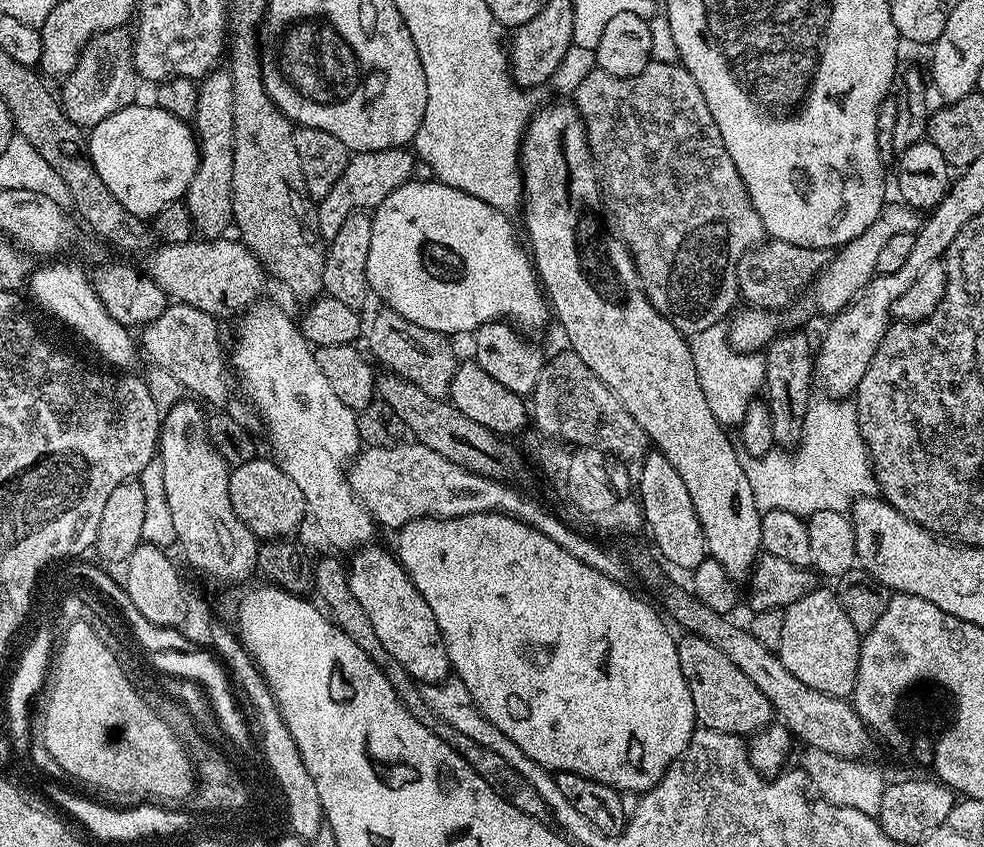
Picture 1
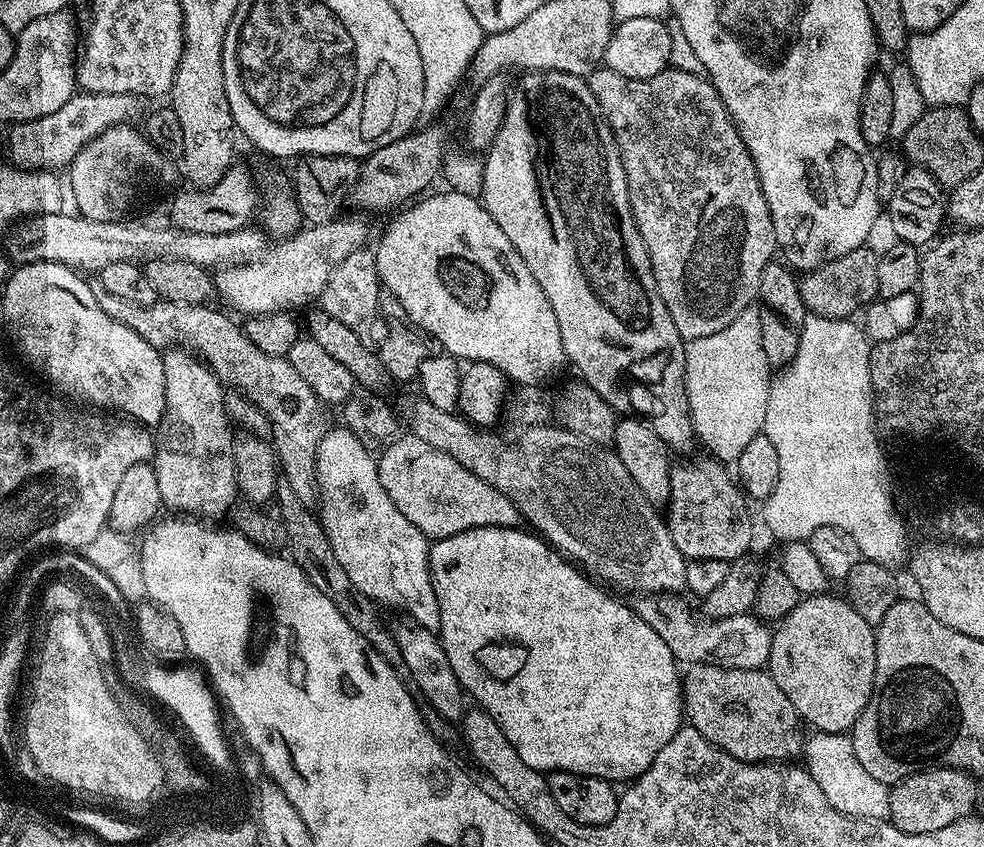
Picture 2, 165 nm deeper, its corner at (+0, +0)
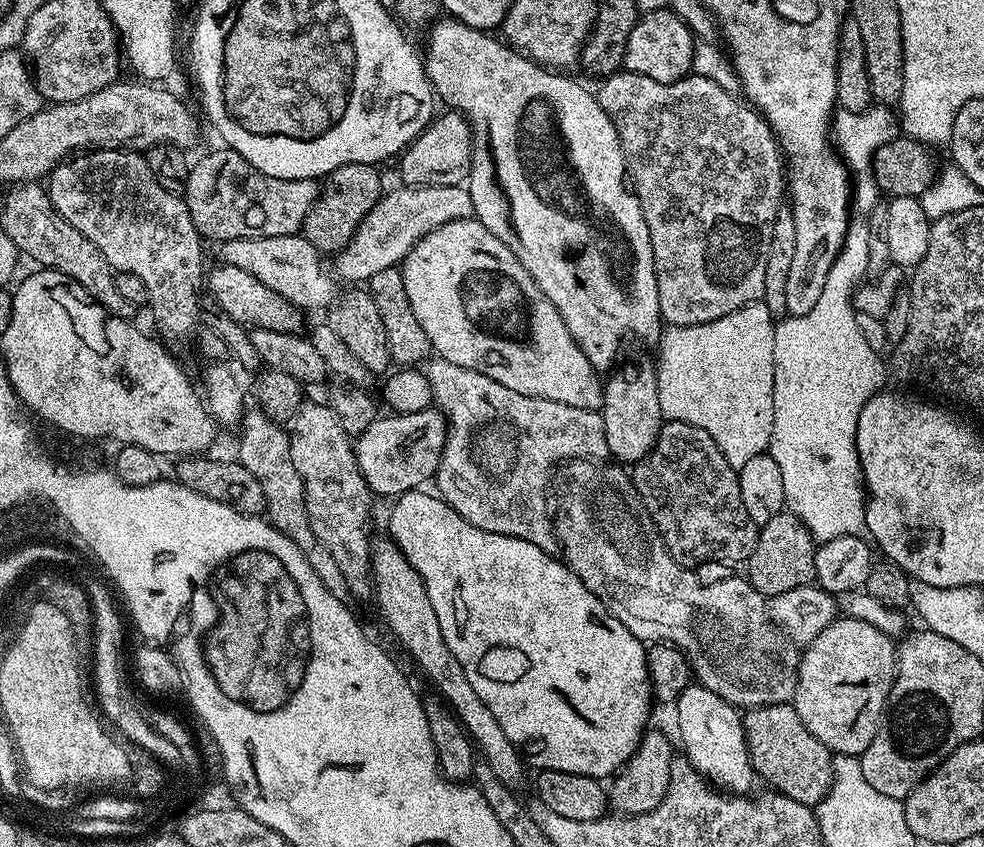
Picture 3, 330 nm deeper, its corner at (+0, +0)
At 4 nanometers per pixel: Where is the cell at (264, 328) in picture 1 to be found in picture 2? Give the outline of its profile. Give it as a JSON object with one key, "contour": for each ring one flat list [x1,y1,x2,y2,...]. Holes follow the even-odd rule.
{"contour":[[343,426,329,427,320,439,320,445,316,451,316,490,318,493,318,519,320,525,326,530,326,538,330,538,330,546,334,546,334,555,337,556,338,563,342,565,342,570,346,570,350,582,354,582,354,586,360,593,377,605,389,604,392,608,404,608,405,614,412,616,411,623,417,628,439,629,440,607,438,606,436,591,432,585,432,571,428,565,430,541,428,537,422,534,422,530,418,530,418,526,414,526,414,522,410,522,410,518,406,518,406,514,402,514,402,510,398,510,398,506,394,506,394,502,390,502,390,494,386,494,386,490,382,490,382,482,378,478,378,470,376,469,376,460,374,456,368,453,368,448,369,445,365,441,357,438,348,428]]}

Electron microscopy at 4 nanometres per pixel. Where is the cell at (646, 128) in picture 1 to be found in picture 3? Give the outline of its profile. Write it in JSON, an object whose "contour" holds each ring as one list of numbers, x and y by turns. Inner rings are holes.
{"contour":[[621,70,603,77,599,84,600,105,602,110,606,110,610,122,614,122,614,130,622,146,627,179,640,203,642,218,646,218,646,230,650,230,650,250,654,250,654,274,658,282,658,302,663,323,668,326,698,326,714,322,750,302,761,299,766,286,766,254,770,254,770,234,774,230,774,218,782,207,782,197,786,192,782,153,776,143,776,134,768,121,743,99,726,94,726,90,722,90,722,86,717,86,715,82,710,82,710,78,695,74,686,75,674,82,654,82,654,78]]}

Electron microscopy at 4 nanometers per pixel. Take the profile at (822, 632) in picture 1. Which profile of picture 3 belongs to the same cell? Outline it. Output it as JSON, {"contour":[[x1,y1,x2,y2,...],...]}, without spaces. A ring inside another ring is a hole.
{"contour":[[837,618,801,651,800,668,796,672,796,693,792,696,790,703,795,708,798,718,802,718,802,726,806,726,806,730,810,730,810,734,814,734,814,738,818,738,818,742,822,742,822,746,826,746,829,752,837,756,860,757,866,750,866,746,870,746,870,742,874,742,874,734,884,715,884,706,888,703,888,695,896,677,896,649,897,645,892,638,882,633,881,630,875,629,874,626,870,626,869,623,861,620]]}

